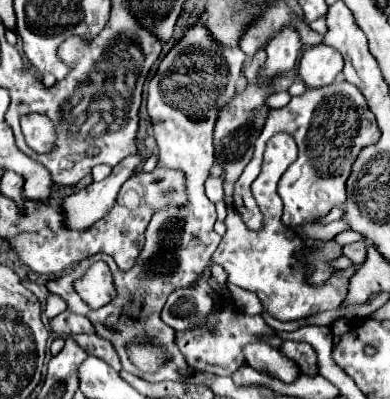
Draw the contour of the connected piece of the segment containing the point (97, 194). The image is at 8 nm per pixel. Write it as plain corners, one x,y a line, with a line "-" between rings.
129,156
121,160
113,168
113,172
101,180
93,182
83,190
77,190
75,194
63,198
61,210
63,210
63,226
67,230
87,230
91,228
97,220
105,218
105,214
111,210
111,206
117,200
119,188
123,182
137,170
141,164
141,156

